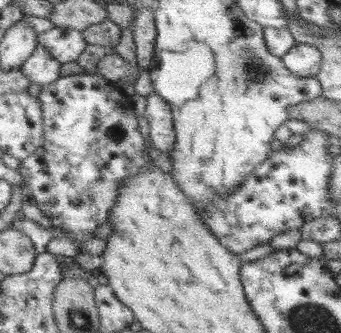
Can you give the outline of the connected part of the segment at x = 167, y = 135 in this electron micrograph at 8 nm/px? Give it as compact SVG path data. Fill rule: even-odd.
M155 90L146 97L146 102L143 116L150 127L149 140L155 149L170 154L177 142L172 106Z

